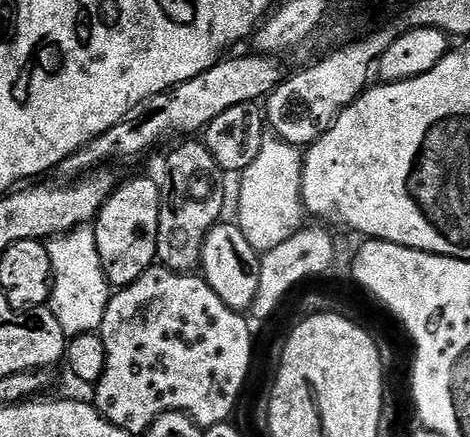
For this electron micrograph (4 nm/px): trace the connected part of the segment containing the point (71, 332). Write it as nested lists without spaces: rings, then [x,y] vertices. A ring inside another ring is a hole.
[[[92,227],[71,229],[47,242],[52,264],[52,296],[50,308],[58,319],[65,338],[71,339],[87,333],[99,333],[110,296],[110,286],[98,259],[96,230]]]

